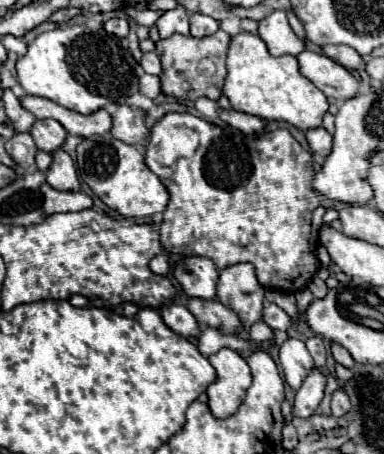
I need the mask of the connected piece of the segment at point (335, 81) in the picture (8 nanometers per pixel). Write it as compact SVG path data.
M303 50L297 60L301 74L309 78L327 98L349 100L359 94L359 80L353 76L353 72L321 52Z

